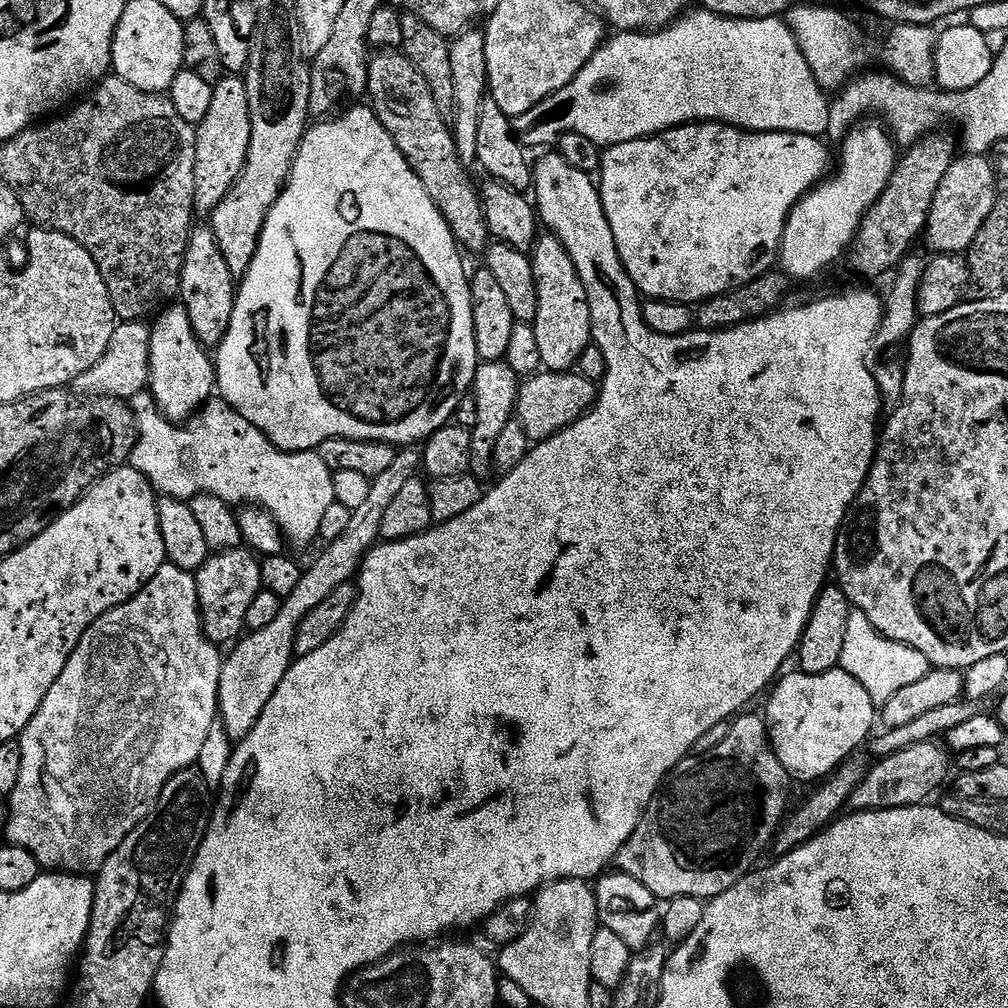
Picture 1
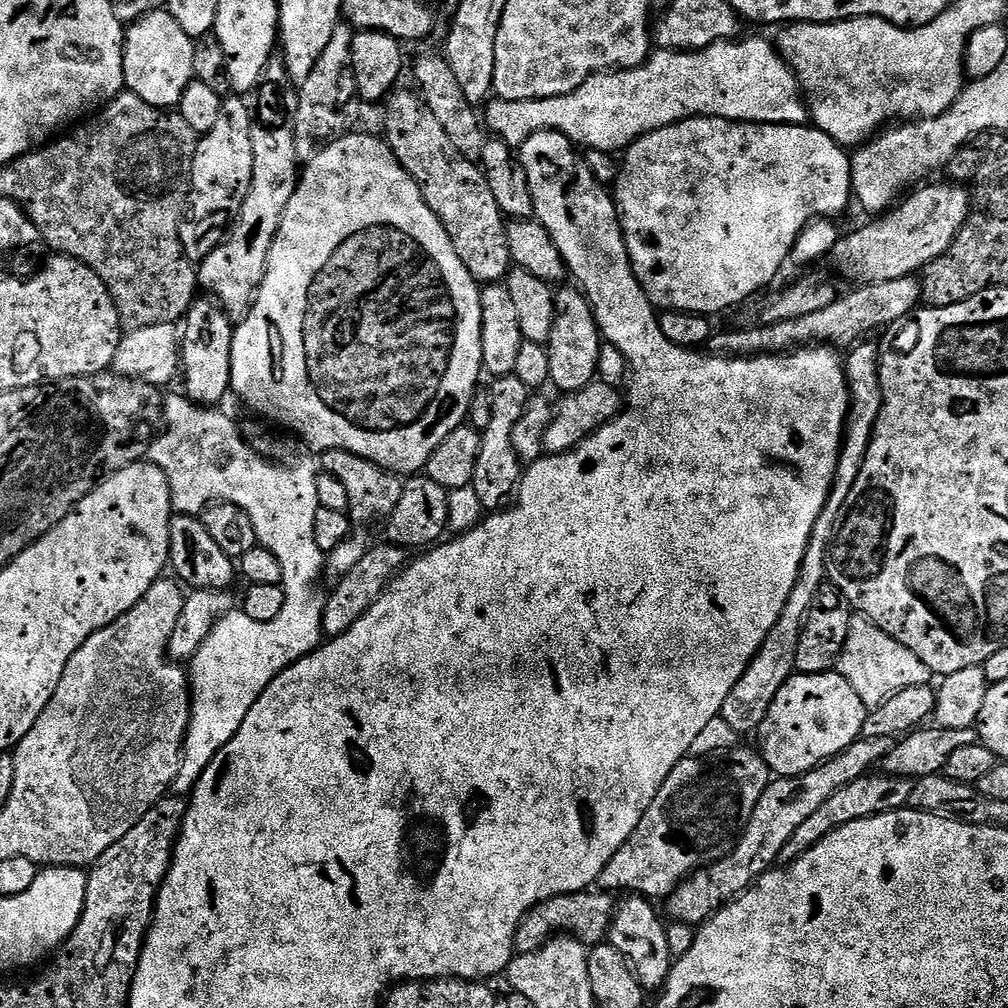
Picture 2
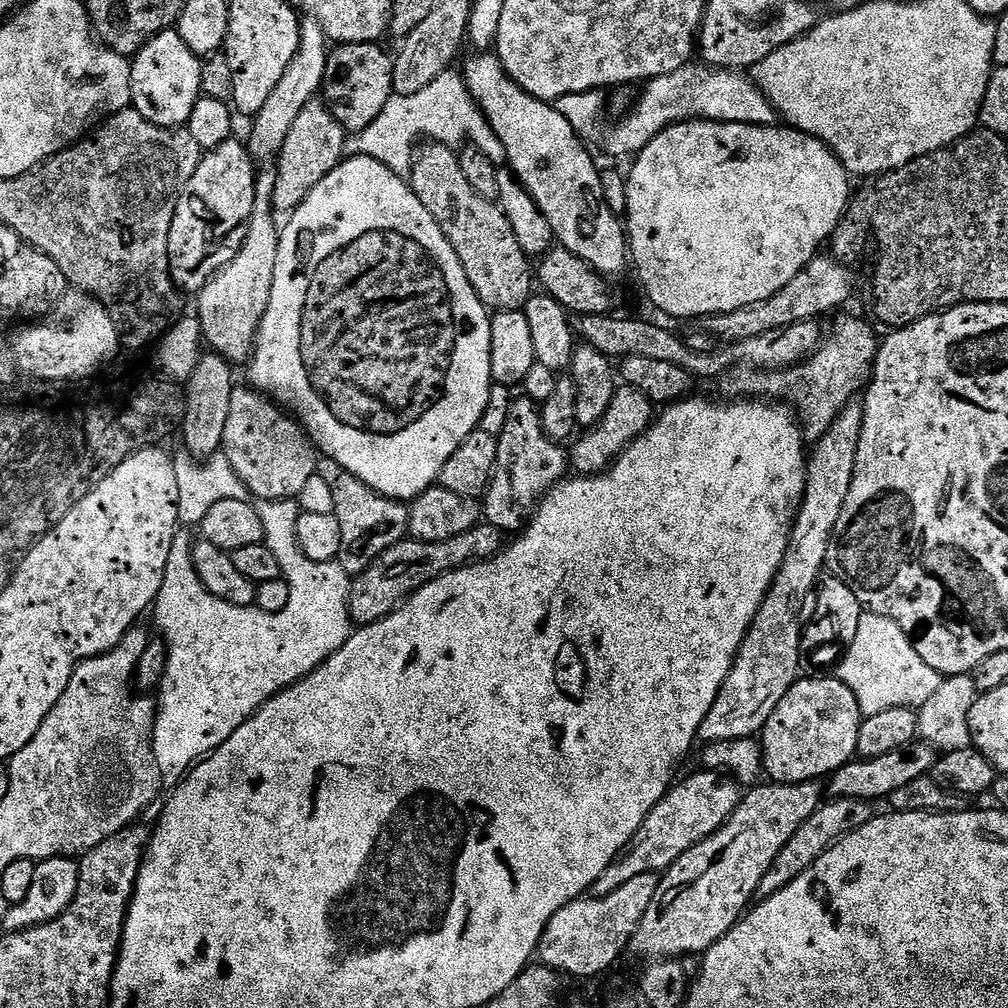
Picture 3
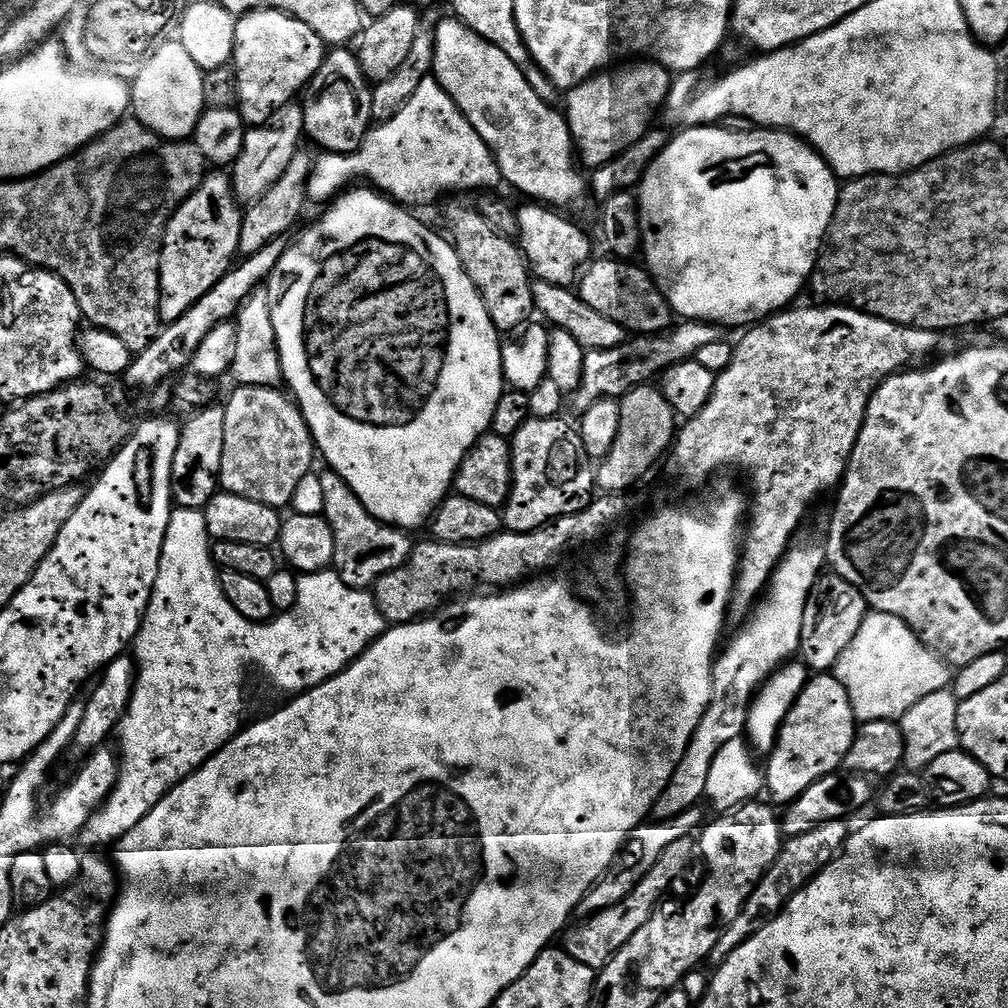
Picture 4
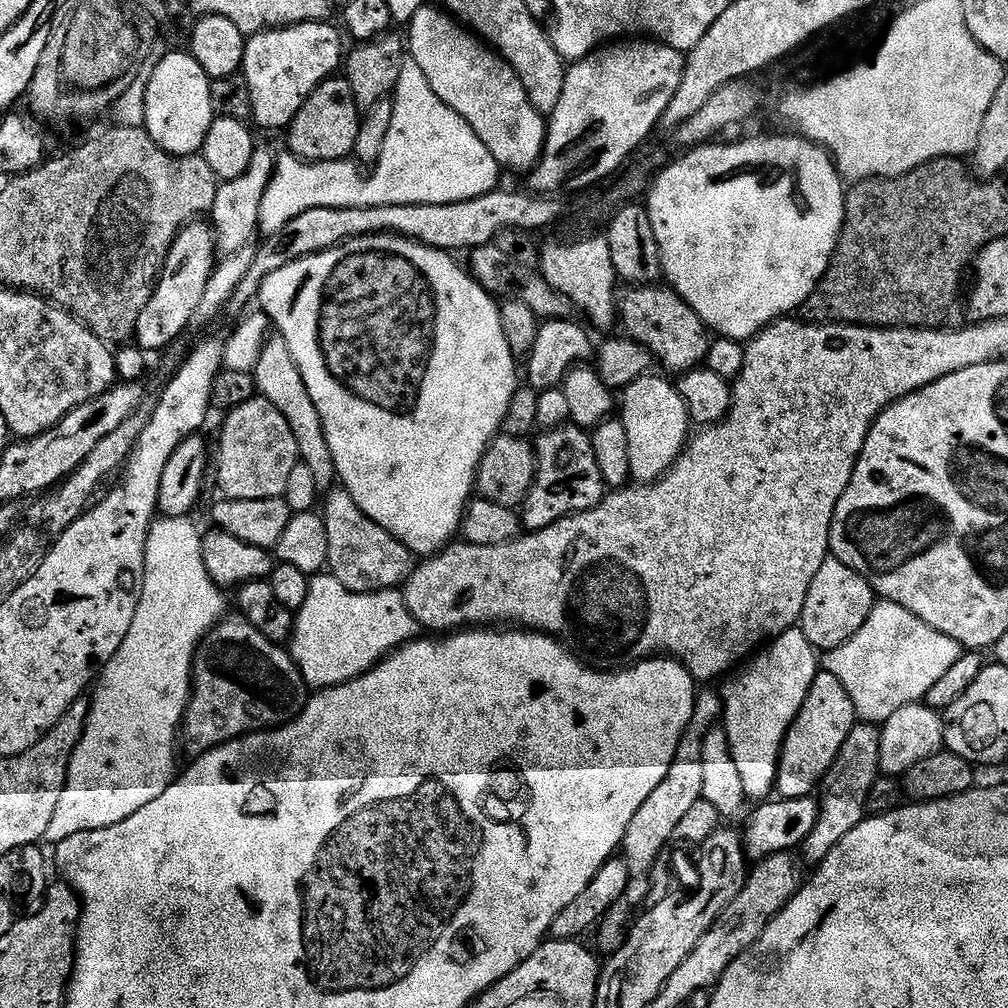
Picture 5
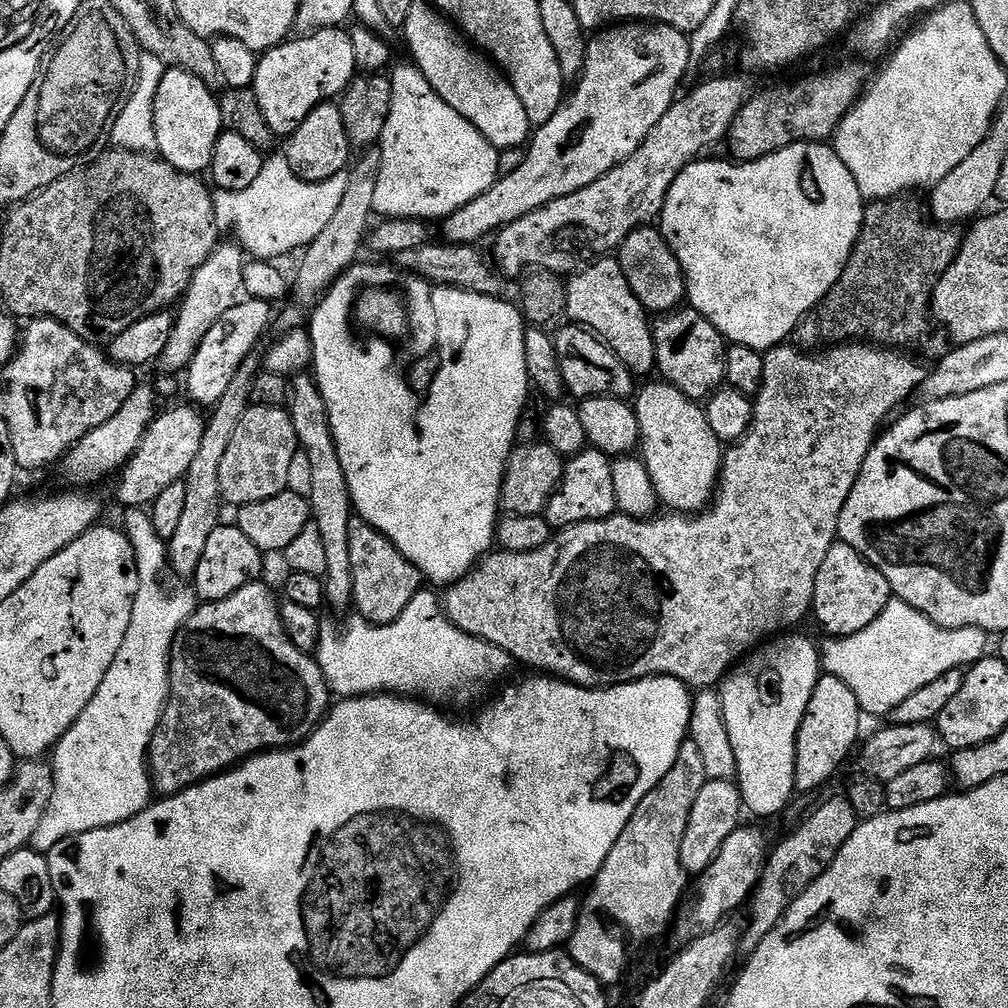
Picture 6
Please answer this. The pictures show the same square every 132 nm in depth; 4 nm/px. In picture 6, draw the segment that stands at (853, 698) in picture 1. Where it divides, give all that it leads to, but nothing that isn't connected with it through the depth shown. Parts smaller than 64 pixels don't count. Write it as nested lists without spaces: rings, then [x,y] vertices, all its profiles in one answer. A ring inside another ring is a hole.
[[[821,675],[814,686],[806,714],[800,723],[796,740],[796,792],[812,792],[820,788],[840,767],[844,759],[857,747],[860,736],[862,713],[854,690],[842,682],[842,678]]]

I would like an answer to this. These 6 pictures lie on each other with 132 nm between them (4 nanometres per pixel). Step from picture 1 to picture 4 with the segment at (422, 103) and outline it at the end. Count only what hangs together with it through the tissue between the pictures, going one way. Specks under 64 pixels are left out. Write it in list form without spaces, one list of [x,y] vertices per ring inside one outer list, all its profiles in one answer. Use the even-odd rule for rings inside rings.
[[[460,204],[450,205],[448,228],[452,231],[450,243],[456,249],[470,282],[474,282],[474,286],[479,290],[496,331],[512,334],[515,333],[512,332],[515,328],[523,329],[533,319],[536,303],[532,293],[534,277],[517,241],[499,233],[472,206],[463,208]]]

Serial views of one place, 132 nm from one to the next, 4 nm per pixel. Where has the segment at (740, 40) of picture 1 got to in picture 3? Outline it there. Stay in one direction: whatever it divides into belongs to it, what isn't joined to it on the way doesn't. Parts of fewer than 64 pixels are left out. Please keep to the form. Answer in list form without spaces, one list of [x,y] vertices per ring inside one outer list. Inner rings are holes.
[[[690,62],[670,74],[647,81],[643,88],[644,93],[641,94],[640,101],[637,104],[635,101],[631,105],[630,111],[624,114],[629,114],[629,116],[622,117],[617,124],[612,124],[609,128],[600,128],[600,123],[604,120],[604,104],[606,108],[606,100],[600,97],[603,95],[599,91],[579,92],[578,94],[564,96],[561,100],[555,101],[554,107],[566,117],[570,122],[570,126],[574,126],[577,136],[581,138],[597,136],[600,139],[601,146],[610,155],[628,156],[627,158],[635,157],[655,136],[673,124],[699,118],[701,120],[718,120],[721,124],[767,124],[770,126],[776,120],[775,108],[765,97],[764,91],[757,86],[756,81],[752,79],[751,75],[745,74],[740,70],[713,70],[703,63]],[[444,71],[416,94],[392,95],[386,102],[382,114],[378,114],[378,118],[374,118],[374,122],[370,122],[366,130],[351,137],[351,151],[382,162],[395,176],[402,177],[407,177],[411,173],[414,153],[423,140],[449,146],[469,144],[480,150],[490,162],[497,166],[503,165],[508,155],[498,134],[472,99],[471,92],[464,85],[463,75],[459,71],[454,71]]]

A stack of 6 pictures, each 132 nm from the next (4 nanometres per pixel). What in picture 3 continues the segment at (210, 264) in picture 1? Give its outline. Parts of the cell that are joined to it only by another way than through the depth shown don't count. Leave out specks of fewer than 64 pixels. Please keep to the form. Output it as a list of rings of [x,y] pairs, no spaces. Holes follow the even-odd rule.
[[[212,350],[201,355],[186,381],[186,407],[182,421],[183,447],[197,458],[215,456],[221,451],[226,434],[226,417],[230,415],[230,394],[234,387],[232,372],[233,365]]]

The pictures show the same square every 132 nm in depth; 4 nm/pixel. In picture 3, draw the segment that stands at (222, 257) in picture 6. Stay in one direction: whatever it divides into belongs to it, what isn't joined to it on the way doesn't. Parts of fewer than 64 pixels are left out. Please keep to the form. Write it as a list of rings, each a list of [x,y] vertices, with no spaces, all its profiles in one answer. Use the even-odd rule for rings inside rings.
[[[311,18],[305,19],[300,25],[300,45],[290,66],[286,66],[286,74],[282,74],[282,82],[274,86],[274,94],[266,98],[266,106],[262,106],[262,110],[251,121],[252,133],[246,136],[246,143],[253,161],[261,162],[260,160],[268,160],[271,156],[272,159],[279,157],[286,142],[286,134],[290,134],[290,126],[294,126],[294,118],[298,118],[302,106],[317,99],[316,91],[325,87],[329,51],[330,41],[320,23]]]

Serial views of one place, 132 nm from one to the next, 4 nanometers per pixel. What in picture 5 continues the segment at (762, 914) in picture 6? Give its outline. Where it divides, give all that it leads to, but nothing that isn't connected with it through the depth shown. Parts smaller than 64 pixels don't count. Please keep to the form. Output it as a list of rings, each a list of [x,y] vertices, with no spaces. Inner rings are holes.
[[[858,722],[850,730],[846,742],[842,742],[842,750],[832,763],[832,770],[822,781],[824,800],[819,801],[820,813],[814,830],[802,845],[802,856],[809,865],[819,865],[821,860],[833,852],[842,842],[846,834],[850,834],[866,818],[866,809],[870,790],[874,782],[882,775],[880,770],[880,755],[882,754],[882,738],[880,728],[875,724]]]

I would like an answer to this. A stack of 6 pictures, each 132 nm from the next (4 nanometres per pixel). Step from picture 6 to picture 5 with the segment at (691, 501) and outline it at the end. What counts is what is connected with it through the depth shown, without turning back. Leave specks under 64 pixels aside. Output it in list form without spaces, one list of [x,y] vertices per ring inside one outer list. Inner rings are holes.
[[[657,374],[638,378],[628,388],[623,389],[626,439],[630,442],[630,468],[632,480],[640,484],[654,484],[667,475],[676,465],[676,460],[684,453],[690,439],[690,417],[686,402],[680,396],[675,383],[663,380]]]

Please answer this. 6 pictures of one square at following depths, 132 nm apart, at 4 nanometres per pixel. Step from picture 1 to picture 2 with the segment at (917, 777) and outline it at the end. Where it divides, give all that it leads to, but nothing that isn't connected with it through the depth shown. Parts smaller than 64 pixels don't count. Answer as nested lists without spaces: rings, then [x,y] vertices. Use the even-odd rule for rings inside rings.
[[[869,774],[850,782],[850,786],[842,786],[842,790],[838,790],[833,796],[826,798],[826,802],[822,802],[822,806],[818,806],[818,810],[814,810],[814,814],[810,814],[810,818],[806,818],[806,822],[802,822],[802,826],[798,826],[798,830],[794,830],[790,842],[786,842],[786,846],[782,846],[779,863],[781,865],[794,863],[799,856],[806,854],[806,850],[818,846],[818,842],[822,838],[826,838],[826,834],[830,834],[850,822],[909,807],[908,799],[912,793],[912,786],[913,781],[911,780],[883,774]]]

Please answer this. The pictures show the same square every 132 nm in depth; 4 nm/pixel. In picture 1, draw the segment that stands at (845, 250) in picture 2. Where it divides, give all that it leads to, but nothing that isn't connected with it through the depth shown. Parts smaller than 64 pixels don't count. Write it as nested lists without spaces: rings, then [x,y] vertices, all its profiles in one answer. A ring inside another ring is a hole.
[[[964,154],[953,160],[950,170],[946,170],[946,178],[942,178],[942,186],[938,186],[938,194],[934,194],[934,206],[928,215],[926,241],[933,248],[931,251],[945,256],[967,253],[974,238],[978,238],[978,230],[986,226],[997,195],[998,177],[987,155]]]

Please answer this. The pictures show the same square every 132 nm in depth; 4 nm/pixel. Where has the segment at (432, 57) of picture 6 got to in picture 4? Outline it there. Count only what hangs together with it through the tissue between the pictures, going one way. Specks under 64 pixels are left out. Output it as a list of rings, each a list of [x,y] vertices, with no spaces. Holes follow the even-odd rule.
[[[444,20],[434,31],[432,72],[496,155],[501,177],[533,201],[548,206],[574,203],[586,192],[586,180],[576,173],[578,160],[565,113],[555,112],[549,101],[538,98],[519,66],[461,20]]]

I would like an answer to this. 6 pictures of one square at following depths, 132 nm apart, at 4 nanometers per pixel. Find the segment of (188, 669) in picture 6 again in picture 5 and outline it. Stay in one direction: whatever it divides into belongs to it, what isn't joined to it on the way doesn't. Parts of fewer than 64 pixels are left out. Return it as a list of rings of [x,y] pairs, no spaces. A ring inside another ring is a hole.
[[[225,618],[204,638],[192,662],[192,697],[184,712],[182,748],[199,758],[212,748],[246,736],[257,730],[267,730],[295,720],[310,699],[308,683],[302,678],[287,647],[270,642],[261,632],[254,630],[243,618]]]

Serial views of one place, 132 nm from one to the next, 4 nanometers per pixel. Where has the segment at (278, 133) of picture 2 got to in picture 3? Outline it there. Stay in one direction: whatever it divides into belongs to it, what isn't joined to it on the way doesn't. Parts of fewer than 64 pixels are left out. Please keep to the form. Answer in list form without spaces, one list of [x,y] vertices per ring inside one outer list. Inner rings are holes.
[[[261,171],[256,178],[256,197],[254,198],[254,210],[246,230],[246,238],[242,242],[242,250],[226,262],[206,282],[206,286],[200,289],[198,299],[194,309],[195,315],[200,322],[200,331],[207,347],[219,353],[220,357],[227,360],[233,366],[239,366],[240,363],[247,361],[254,351],[256,336],[260,333],[260,323],[270,306],[270,290],[274,286],[274,266],[278,262],[278,246],[280,245],[281,229],[276,228],[277,217],[272,210],[272,199],[274,198],[274,186],[276,185],[276,173]]]

